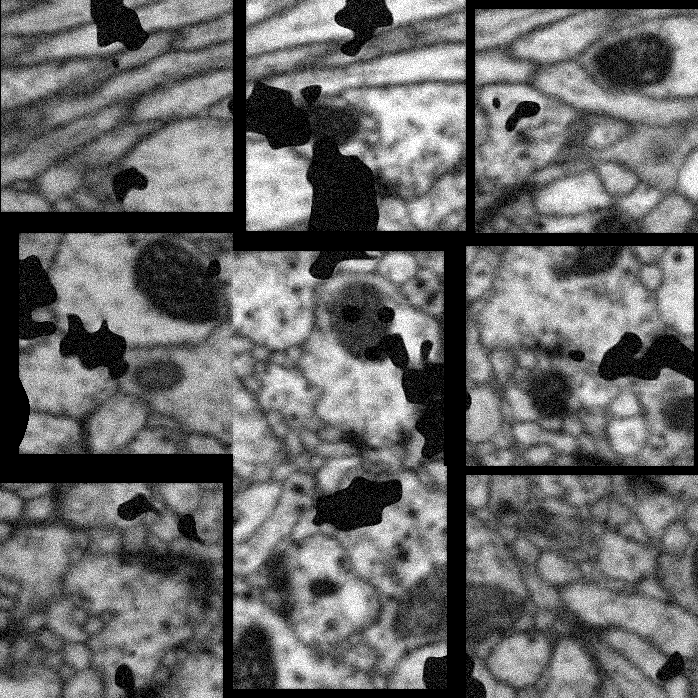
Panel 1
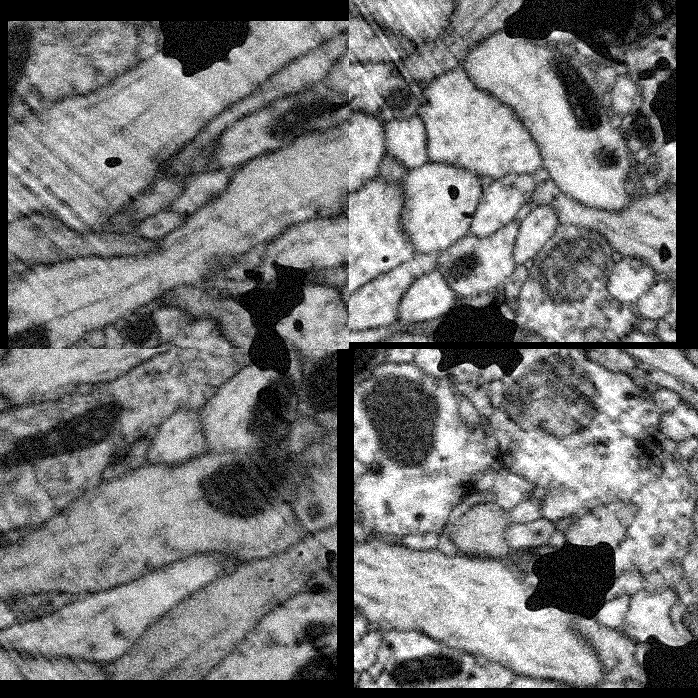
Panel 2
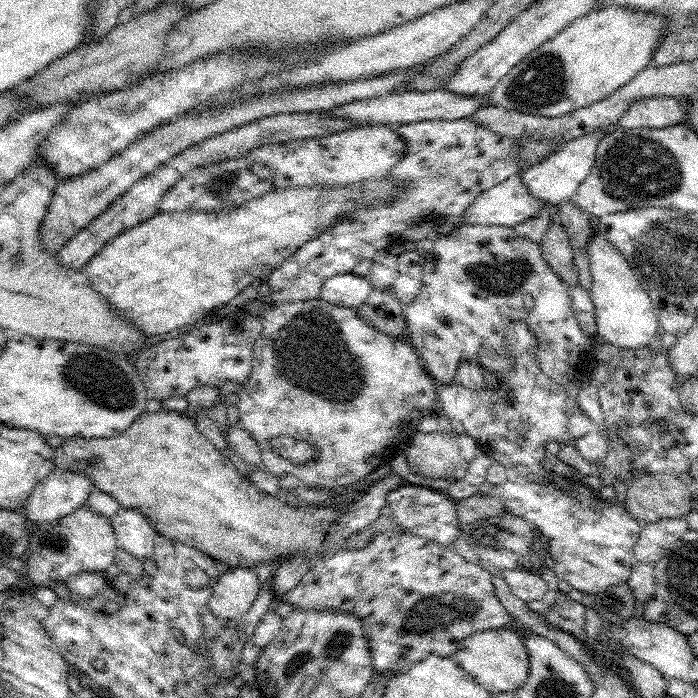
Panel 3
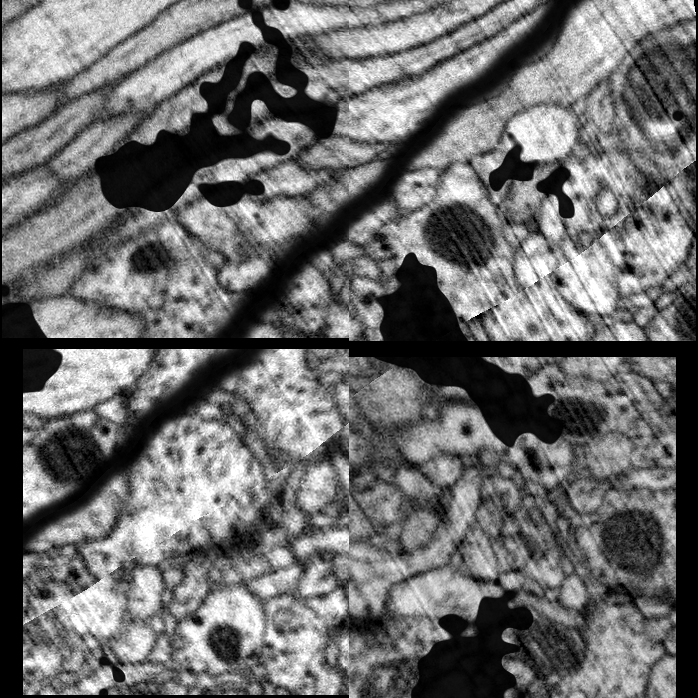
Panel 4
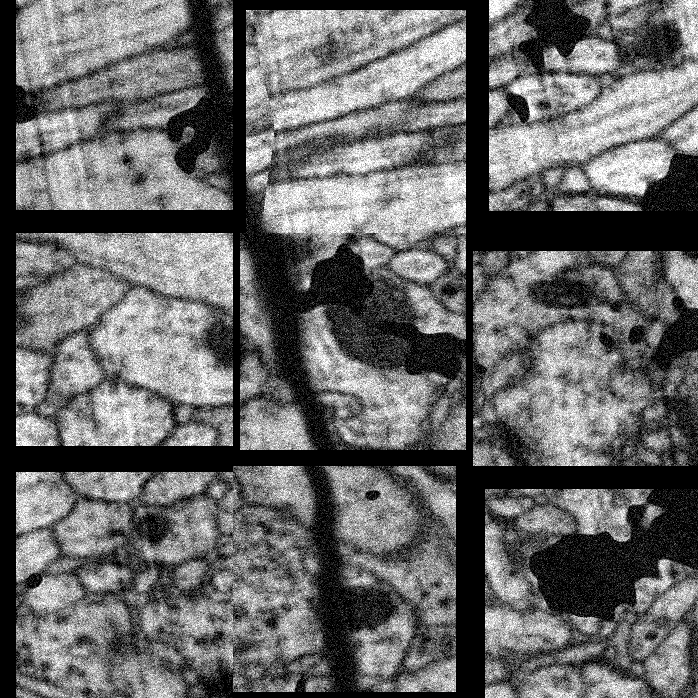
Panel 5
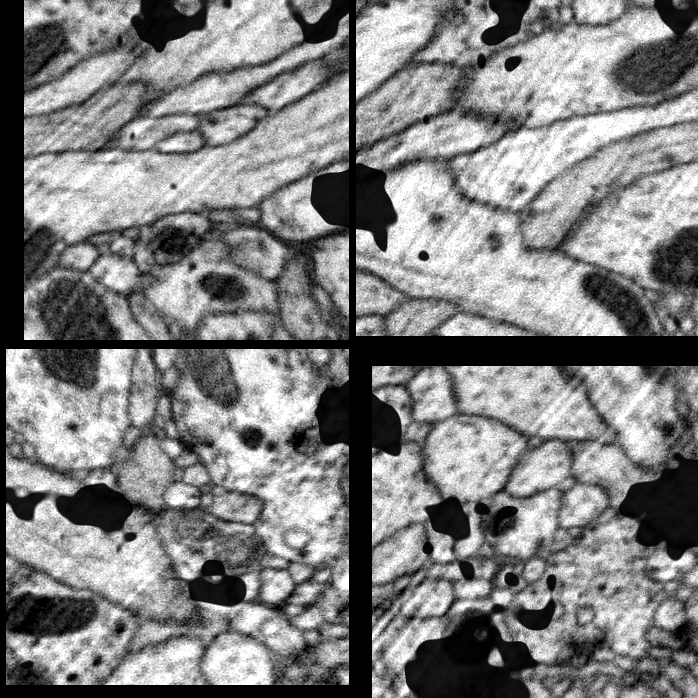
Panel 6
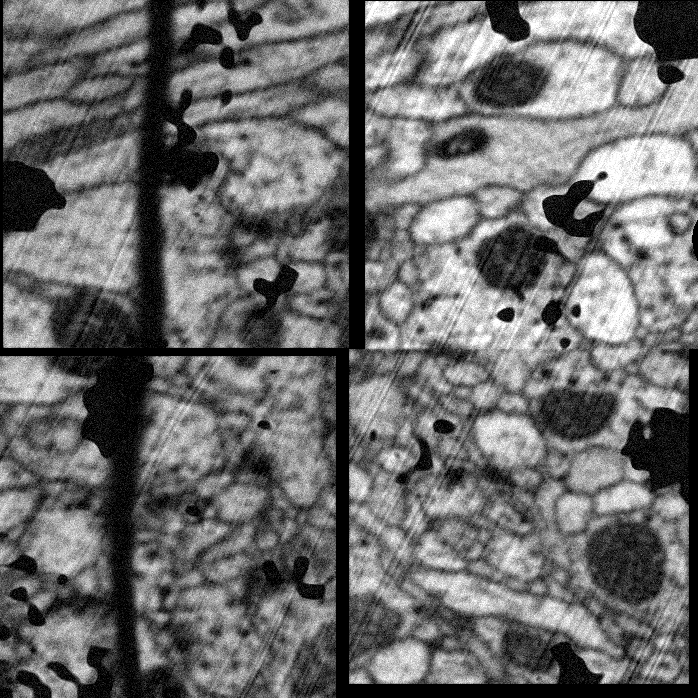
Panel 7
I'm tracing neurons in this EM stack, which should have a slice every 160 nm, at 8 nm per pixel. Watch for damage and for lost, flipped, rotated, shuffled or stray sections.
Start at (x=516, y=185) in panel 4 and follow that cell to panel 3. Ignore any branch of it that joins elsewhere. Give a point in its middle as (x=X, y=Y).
(x=557, y=250)

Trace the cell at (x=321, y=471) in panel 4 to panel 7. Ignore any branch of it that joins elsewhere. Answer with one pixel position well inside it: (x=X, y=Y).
(x=241, y=501)

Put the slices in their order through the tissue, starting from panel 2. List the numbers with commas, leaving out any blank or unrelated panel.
2, 6, 5, 3, 1, 7, 4

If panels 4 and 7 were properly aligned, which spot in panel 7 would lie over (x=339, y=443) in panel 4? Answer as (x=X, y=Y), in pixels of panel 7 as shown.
(x=269, y=456)

